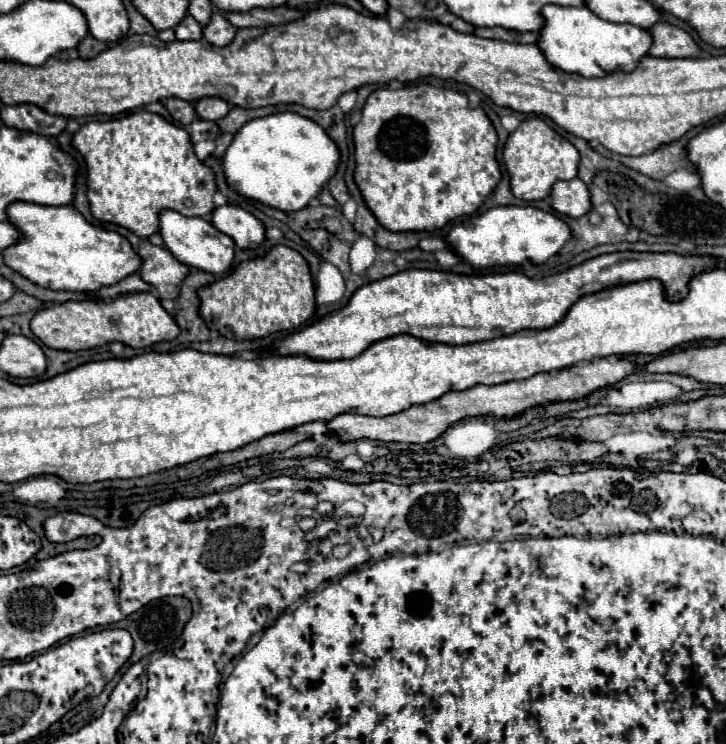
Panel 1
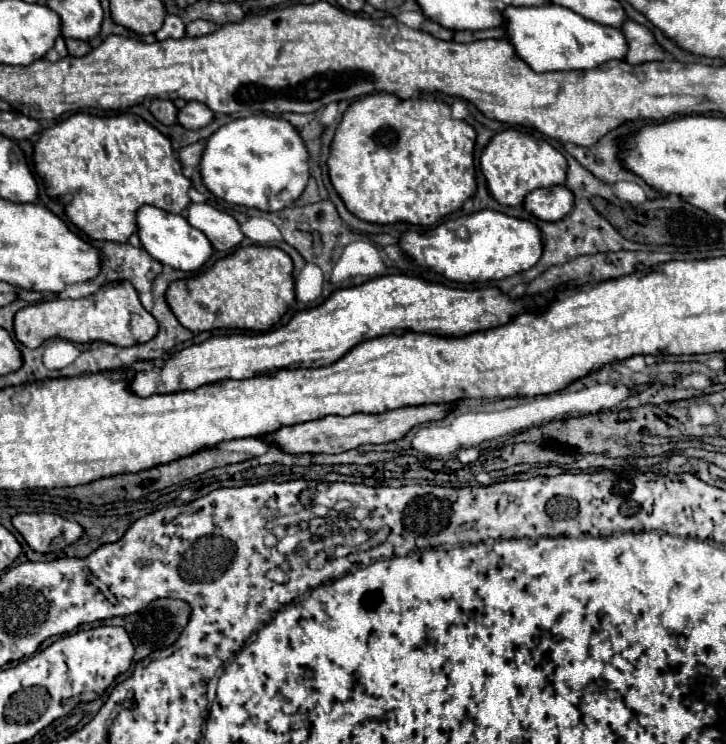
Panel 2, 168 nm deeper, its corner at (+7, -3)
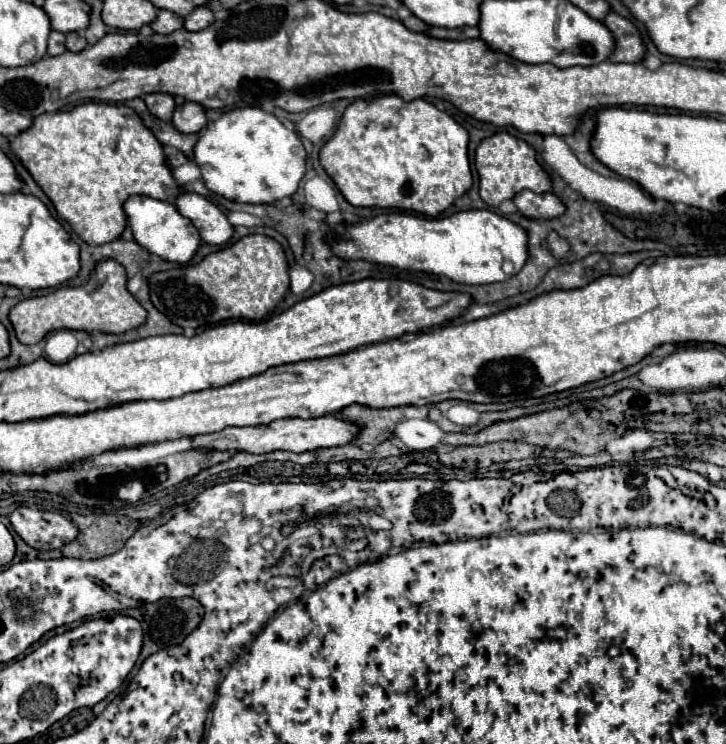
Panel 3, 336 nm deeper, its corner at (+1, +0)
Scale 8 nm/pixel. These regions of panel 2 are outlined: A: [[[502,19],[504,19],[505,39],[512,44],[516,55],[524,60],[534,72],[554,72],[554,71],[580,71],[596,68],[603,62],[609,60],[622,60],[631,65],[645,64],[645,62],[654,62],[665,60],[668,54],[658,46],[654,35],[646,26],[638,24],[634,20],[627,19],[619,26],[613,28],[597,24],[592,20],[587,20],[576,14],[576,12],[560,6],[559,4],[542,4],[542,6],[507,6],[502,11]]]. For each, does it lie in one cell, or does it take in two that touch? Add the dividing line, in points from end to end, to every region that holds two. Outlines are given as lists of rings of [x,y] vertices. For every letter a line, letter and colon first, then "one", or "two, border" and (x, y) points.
A: two, border (619, 28), (627, 43), (624, 58)

